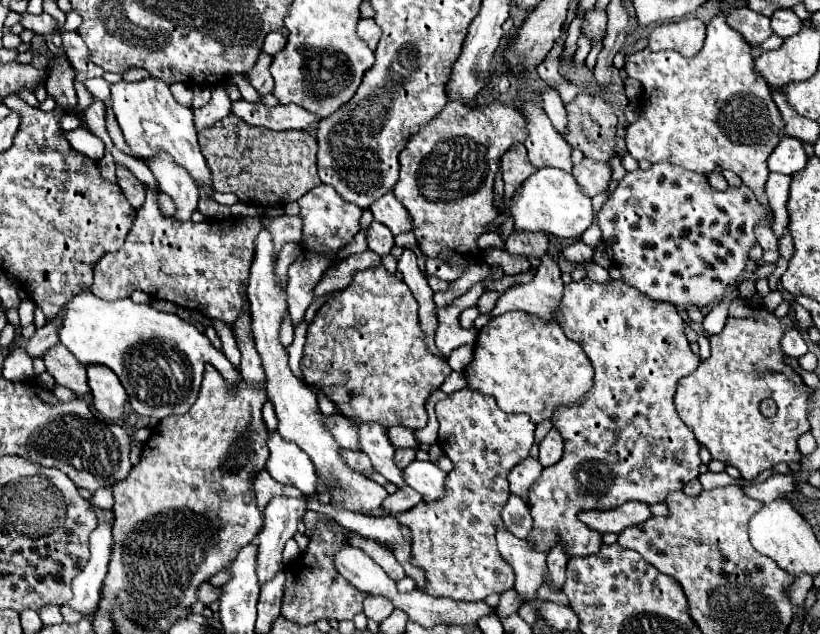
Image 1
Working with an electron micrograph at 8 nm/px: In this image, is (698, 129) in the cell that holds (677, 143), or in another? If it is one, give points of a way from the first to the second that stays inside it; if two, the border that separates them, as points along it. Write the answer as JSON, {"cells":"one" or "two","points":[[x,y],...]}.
{"cells":"one","points":[[673,139],[687,139]]}

